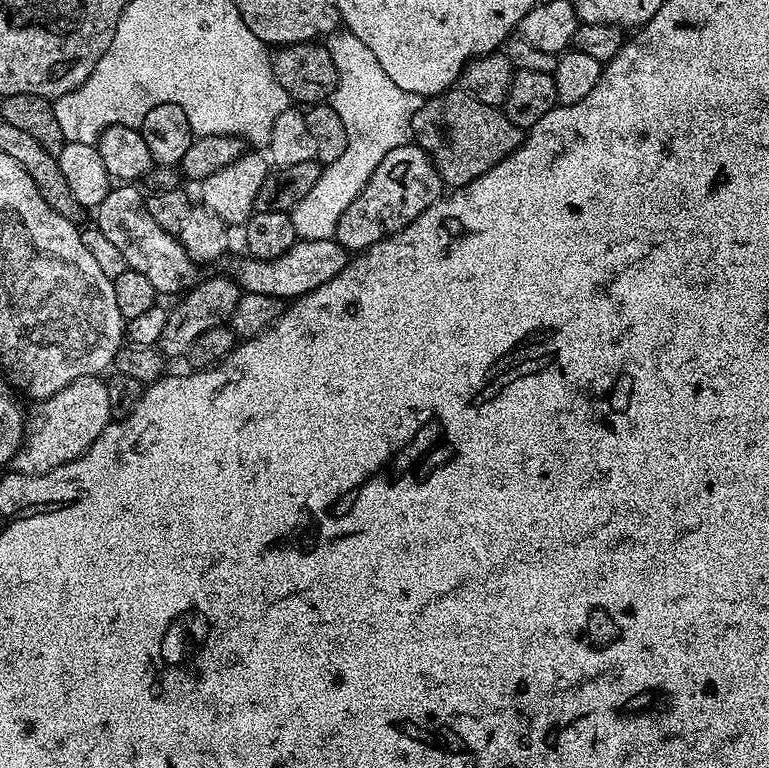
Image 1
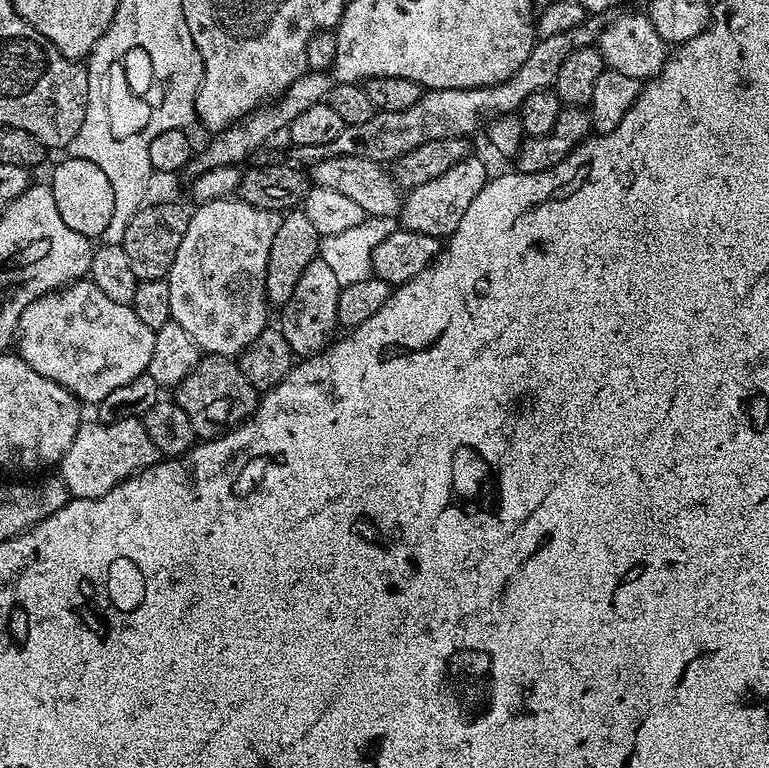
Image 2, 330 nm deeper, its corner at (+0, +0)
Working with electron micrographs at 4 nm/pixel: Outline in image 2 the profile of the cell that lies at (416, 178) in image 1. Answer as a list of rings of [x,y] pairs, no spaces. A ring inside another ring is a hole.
[[[469,158],[458,162],[438,178],[430,178],[430,182],[422,182],[422,186],[411,189],[403,197],[399,223],[418,234],[447,238],[454,230],[458,230],[458,222],[462,222],[462,214],[466,214],[470,202],[474,202],[478,190],[482,190],[482,186],[487,184],[489,179],[490,172],[484,169],[482,161]]]

